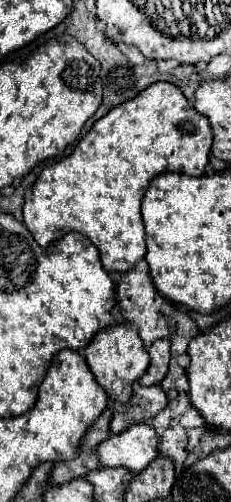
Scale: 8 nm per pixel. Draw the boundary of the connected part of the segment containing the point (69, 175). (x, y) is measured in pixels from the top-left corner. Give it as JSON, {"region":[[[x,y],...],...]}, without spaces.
{"region":[[[156,82],[130,102],[122,102],[122,106],[116,106],[106,116],[102,116],[78,142],[70,156],[40,172],[32,196],[24,204],[24,224],[30,228],[34,240],[40,246],[48,246],[50,242],[62,238],[66,232],[80,232],[88,236],[90,242],[98,248],[102,266],[108,272],[126,272],[134,268],[134,264],[146,254],[140,200],[148,190],[150,180],[162,172],[202,176],[208,164],[212,136],[214,134],[208,118],[190,106],[178,86],[170,82]]]}

